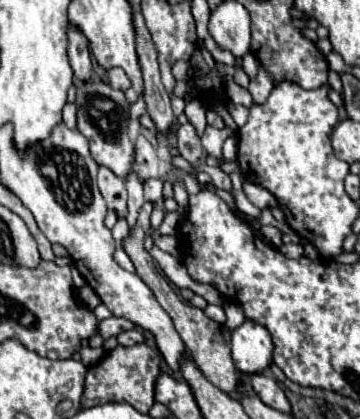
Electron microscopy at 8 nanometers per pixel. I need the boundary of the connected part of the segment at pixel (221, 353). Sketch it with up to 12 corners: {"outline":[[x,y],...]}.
{"outline":[[144,202],[124,250],[152,288],[202,374],[234,392],[230,330],[184,304],[142,242],[154,202]]}

